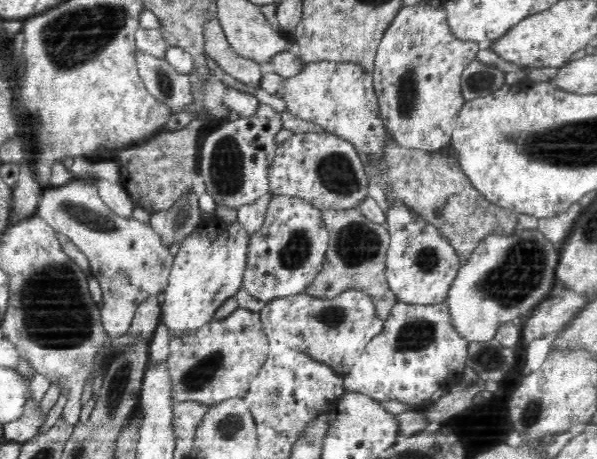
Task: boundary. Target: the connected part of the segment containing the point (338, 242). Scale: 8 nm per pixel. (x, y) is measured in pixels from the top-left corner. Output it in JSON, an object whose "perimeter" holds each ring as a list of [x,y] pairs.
{"perimeter":[[[357,208],[347,211],[322,211],[324,226],[328,230],[328,249],[323,268],[306,293],[314,298],[329,300],[347,289],[361,289],[370,293],[375,303],[375,313],[384,321],[398,303],[398,296],[389,288],[386,272],[386,256],[390,234],[385,225],[377,224]]]}

